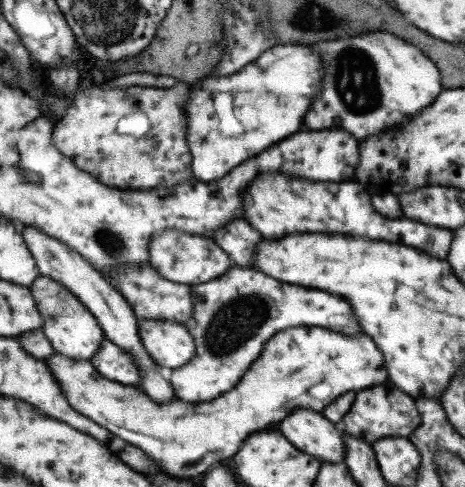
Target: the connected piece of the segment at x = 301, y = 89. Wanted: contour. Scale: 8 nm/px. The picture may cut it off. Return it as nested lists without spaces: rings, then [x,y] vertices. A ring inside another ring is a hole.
[[[275,45],[269,48],[255,63],[249,64],[243,71],[231,76],[208,76],[191,85],[191,100],[187,104],[187,118],[189,118],[189,140],[191,140],[191,152],[193,152],[192,166],[195,168],[195,178],[203,182],[211,182],[217,178],[223,178],[233,168],[247,162],[247,158],[259,156],[261,152],[269,150],[273,144],[297,134],[303,130],[307,110],[311,106],[309,94],[319,94],[317,80],[323,78],[323,64],[319,60],[319,54],[309,45]],[[230,92],[233,100],[233,112],[241,124],[245,124],[245,134],[237,138],[225,138],[219,130],[219,118],[215,113],[215,93]]]

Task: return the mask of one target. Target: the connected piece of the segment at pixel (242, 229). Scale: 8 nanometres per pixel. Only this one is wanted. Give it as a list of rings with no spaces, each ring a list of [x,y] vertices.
[[[237,218],[227,228],[219,230],[215,234],[215,240],[221,248],[227,248],[231,252],[231,258],[239,266],[253,266],[257,246],[265,240],[259,230],[255,230],[249,222]]]

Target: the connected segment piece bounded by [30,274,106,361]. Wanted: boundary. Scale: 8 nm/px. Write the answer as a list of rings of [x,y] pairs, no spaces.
[[[42,274],[31,284],[30,289],[38,302],[39,312],[45,319],[42,330],[52,342],[56,352],[72,359],[75,358],[75,360],[91,361],[98,354],[103,340],[106,339],[105,331],[102,324],[99,323],[98,317],[86,307],[86,304],[83,304],[83,301],[73,291],[50,276]]]

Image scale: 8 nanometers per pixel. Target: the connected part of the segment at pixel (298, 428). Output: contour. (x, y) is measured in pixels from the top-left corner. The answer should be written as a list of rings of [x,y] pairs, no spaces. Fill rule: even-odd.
[[[299,408],[298,411],[291,412],[291,415],[278,425],[277,430],[283,432],[283,435],[287,436],[293,445],[311,456],[316,456],[323,463],[342,463],[343,456],[346,456],[346,444],[339,427],[323,417],[321,412]]]

